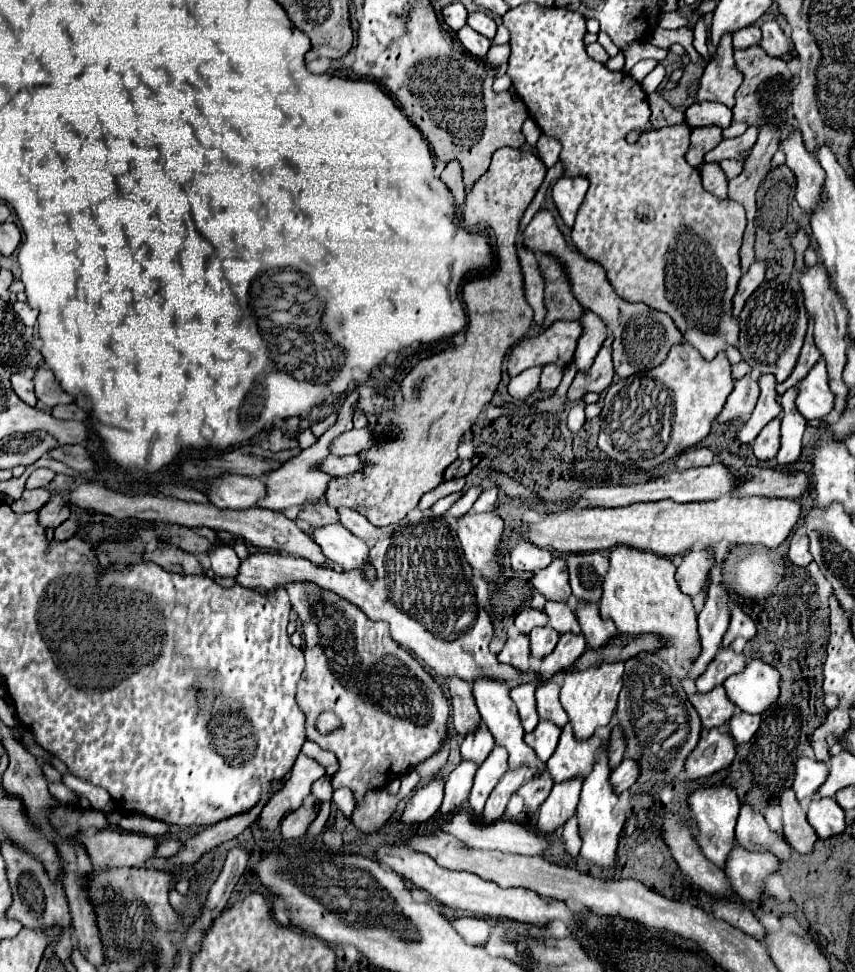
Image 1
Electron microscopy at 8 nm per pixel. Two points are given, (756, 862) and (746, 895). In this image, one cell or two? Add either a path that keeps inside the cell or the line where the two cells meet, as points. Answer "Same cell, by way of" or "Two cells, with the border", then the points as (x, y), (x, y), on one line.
Same cell, by way of (753, 879)

